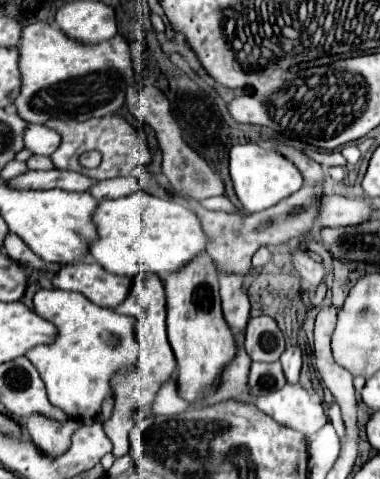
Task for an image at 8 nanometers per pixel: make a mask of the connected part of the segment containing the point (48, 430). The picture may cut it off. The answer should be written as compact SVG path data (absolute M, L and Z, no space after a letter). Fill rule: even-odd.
M27 416L25 426L45 454L57 456L69 448L71 434L79 428L79 422L67 420L65 424L57 424L57 420L49 420L47 416Z

